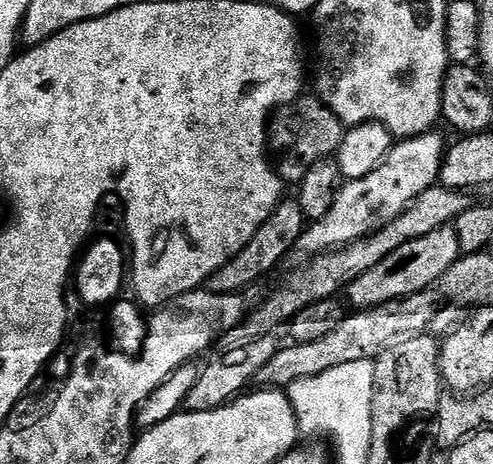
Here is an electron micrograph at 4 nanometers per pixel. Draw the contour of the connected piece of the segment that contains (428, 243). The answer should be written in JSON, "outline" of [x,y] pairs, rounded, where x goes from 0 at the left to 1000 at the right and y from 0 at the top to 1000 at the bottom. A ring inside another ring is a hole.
{"outline":[[[899,485],[888,498],[872,498],[872,506],[856,506],[856,515],[832,515],[832,524],[815,524],[815,532],[807,532],[799,550],[783,550],[767,575],[751,575],[742,593],[726,593],[726,601],[718,601],[718,610],[704,619],[704,655],[714,655],[722,666],[746,666],[751,659],[791,653],[809,640],[840,636],[880,612],[935,552],[923,491]]]}

